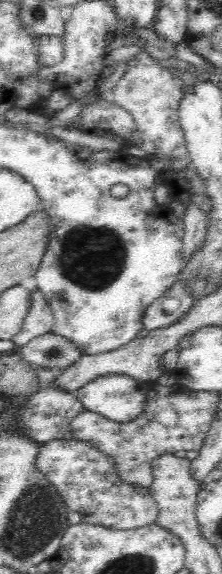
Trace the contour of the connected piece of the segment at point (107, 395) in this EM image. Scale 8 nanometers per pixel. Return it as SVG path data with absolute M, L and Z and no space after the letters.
M124 374L99 376L76 392L85 411L117 423L133 420L146 403L147 382Z

